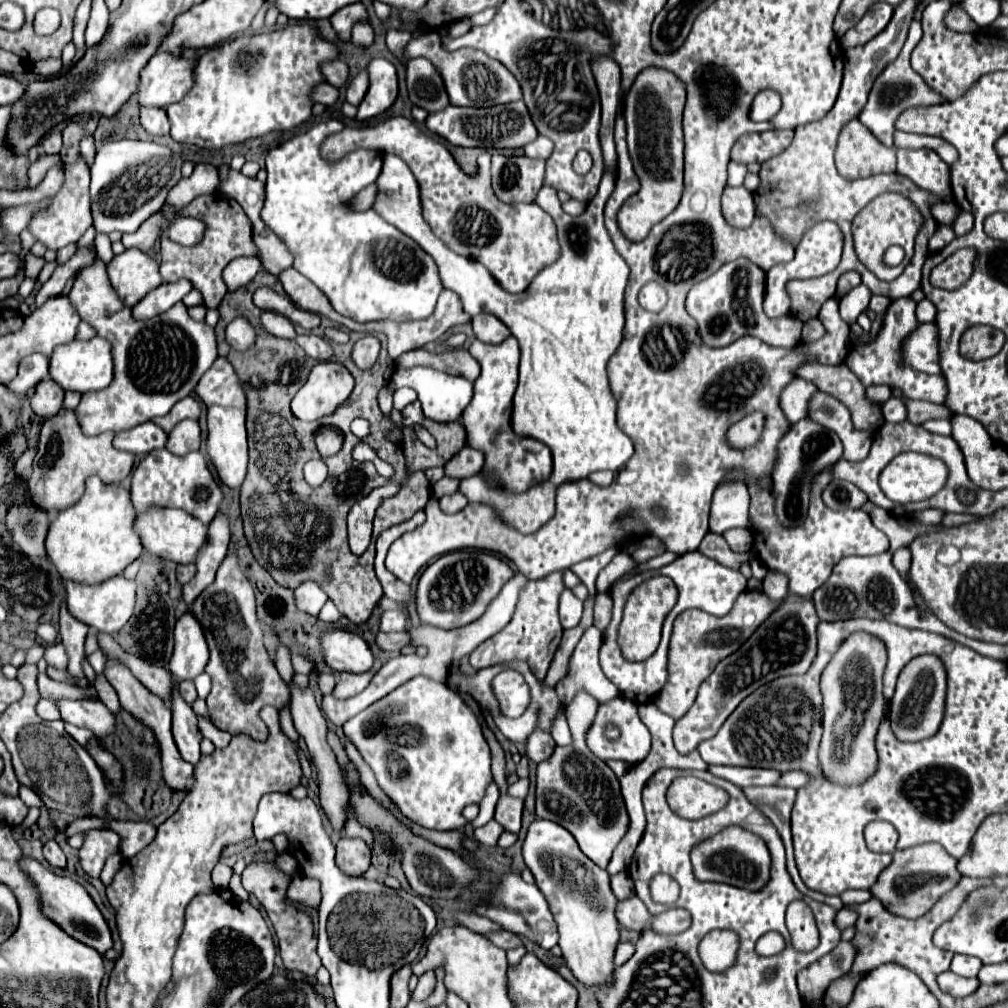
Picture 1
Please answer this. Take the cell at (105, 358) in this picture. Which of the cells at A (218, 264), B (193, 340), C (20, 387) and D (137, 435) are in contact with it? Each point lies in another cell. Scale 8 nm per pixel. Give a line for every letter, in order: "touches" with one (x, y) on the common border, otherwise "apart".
A: apart
B: touches (112, 366)
C: touches (48, 366)
D: apart

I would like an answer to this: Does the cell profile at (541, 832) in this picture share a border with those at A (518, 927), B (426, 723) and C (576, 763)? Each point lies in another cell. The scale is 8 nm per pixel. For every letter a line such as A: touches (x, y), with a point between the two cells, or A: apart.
A: touches (549, 910)
B: apart
C: touches (575, 840)

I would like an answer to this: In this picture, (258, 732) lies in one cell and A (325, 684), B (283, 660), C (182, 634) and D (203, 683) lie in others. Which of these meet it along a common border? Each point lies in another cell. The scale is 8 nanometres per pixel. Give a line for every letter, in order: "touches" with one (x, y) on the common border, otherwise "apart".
A: apart
B: touches (280, 675)
C: touches (203, 634)
D: touches (211, 684)

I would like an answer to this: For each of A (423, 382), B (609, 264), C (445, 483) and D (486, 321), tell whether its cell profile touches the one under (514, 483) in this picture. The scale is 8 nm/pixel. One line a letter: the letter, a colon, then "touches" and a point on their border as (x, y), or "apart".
A: touches (469, 401)
B: touches (521, 435)
C: apart
D: touches (490, 343)

